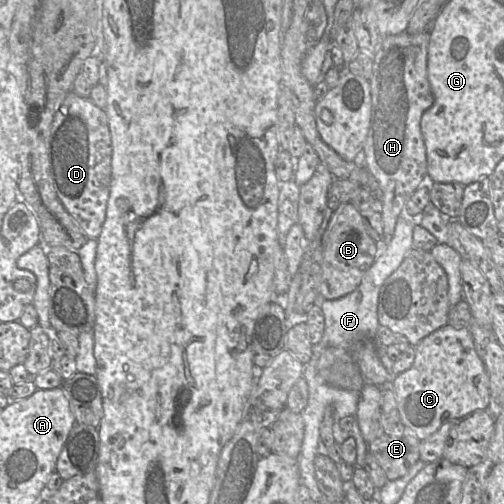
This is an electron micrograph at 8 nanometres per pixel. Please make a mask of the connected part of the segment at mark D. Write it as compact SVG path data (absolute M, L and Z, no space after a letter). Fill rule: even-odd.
M69 92L51 127L50 162L58 197L88 239L97 240L111 193L112 136L106 110Z

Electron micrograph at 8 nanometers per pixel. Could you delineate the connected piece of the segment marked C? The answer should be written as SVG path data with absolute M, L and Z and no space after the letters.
M446 324L423 338L415 346L412 366L403 373L395 375L392 383L402 422L420 441L430 437L442 424L448 421L460 421L475 411L488 410L491 405L489 377L467 327L457 329Z

